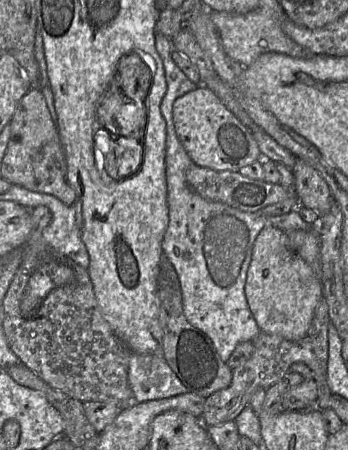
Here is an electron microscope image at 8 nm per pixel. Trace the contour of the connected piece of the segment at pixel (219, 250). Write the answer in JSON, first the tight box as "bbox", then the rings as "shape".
{"bbox":[155,32,268,363],"shape":[[[156,32],[155,45],[164,65],[167,82],[167,91],[160,106],[167,131],[165,162],[169,208],[162,253],[178,275],[185,318],[211,339],[219,357],[226,363],[238,344],[253,340],[260,332],[248,306],[244,288],[255,239],[268,225],[268,217],[207,200],[189,187],[185,172],[195,163],[176,135],[173,103],[178,97],[196,89],[197,85],[173,61],[171,53],[174,47],[170,38]]]}

